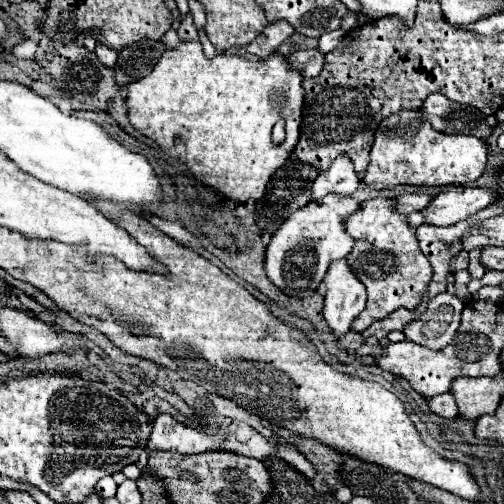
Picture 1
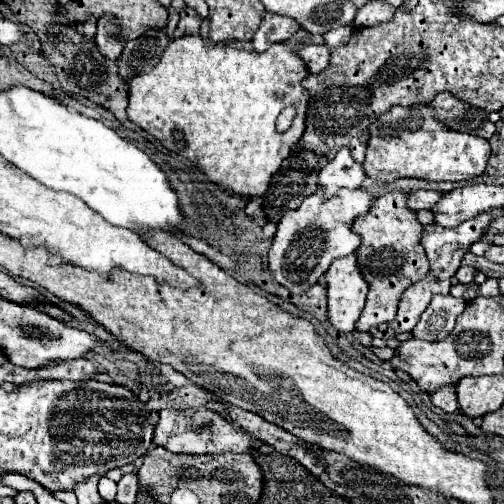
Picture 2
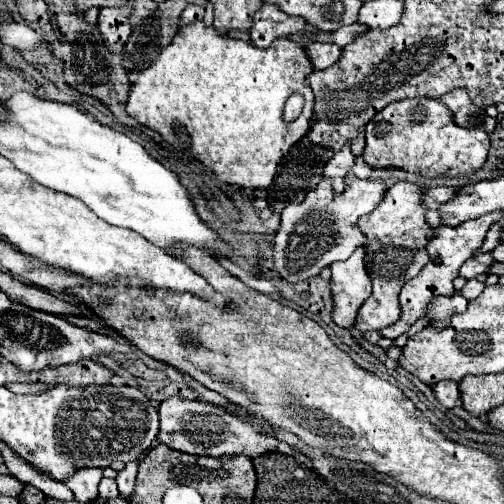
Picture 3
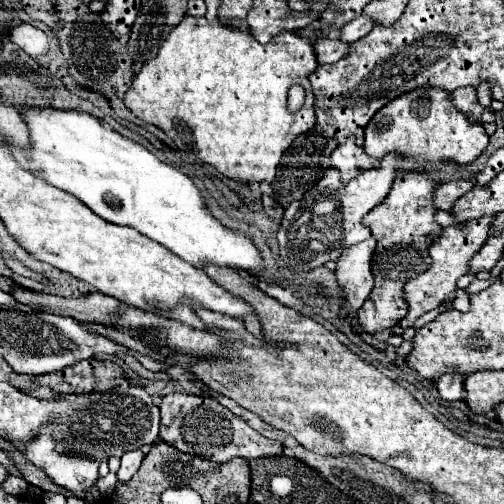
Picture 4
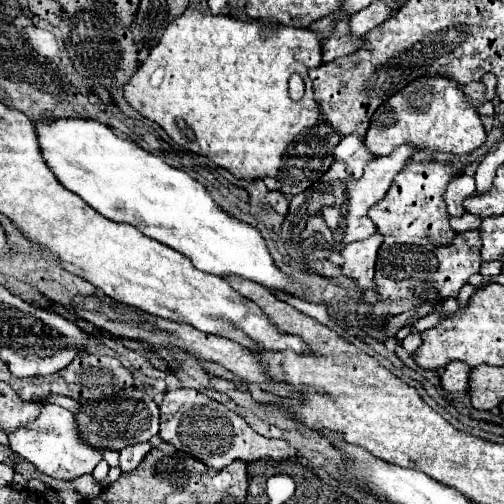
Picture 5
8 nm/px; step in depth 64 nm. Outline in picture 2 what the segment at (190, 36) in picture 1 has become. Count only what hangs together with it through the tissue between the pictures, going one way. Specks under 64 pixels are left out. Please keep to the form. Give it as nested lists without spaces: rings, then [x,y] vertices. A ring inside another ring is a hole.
[[[184,8],[180,12],[180,22],[176,28],[176,36],[188,36],[188,34],[198,34],[202,20],[198,20],[196,12],[192,8]]]

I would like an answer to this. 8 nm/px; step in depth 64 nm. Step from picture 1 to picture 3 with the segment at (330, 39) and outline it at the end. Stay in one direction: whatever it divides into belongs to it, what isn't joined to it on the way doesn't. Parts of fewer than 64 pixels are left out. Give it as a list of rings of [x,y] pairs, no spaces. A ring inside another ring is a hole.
[[[348,24],[348,26],[342,26],[338,30],[332,32],[332,42],[340,48],[344,48],[346,44],[350,44],[356,36],[360,36],[362,32],[366,32],[366,26],[362,24]]]

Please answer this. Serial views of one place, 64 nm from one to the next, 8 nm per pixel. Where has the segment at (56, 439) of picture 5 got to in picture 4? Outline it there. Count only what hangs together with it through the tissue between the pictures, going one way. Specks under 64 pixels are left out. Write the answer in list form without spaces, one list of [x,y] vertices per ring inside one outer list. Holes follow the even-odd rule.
[[[42,432],[34,442],[18,448],[30,462],[42,468],[56,484],[70,490],[76,498],[86,498],[86,494],[96,486],[98,462],[84,456],[58,454],[56,442],[50,432]]]

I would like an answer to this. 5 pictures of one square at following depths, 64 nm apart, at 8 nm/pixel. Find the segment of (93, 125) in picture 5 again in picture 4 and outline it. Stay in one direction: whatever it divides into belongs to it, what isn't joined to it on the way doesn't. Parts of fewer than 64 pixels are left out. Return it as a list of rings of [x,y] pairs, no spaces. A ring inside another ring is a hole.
[[[24,106],[20,110],[20,116],[30,132],[30,150],[16,152],[16,162],[28,168],[30,172],[42,174],[42,178],[48,184],[80,198],[94,214],[100,214],[104,220],[118,226],[132,226],[140,234],[152,238],[154,242],[162,244],[164,248],[168,248],[170,252],[174,252],[176,256],[184,258],[194,266],[202,266],[202,262],[212,262],[216,266],[226,266],[234,270],[252,270],[252,272],[264,270],[262,256],[256,252],[252,240],[238,230],[230,230],[222,226],[206,208],[194,182],[178,168],[160,162],[142,144],[118,134],[108,124],[100,122],[98,118],[86,112]]]

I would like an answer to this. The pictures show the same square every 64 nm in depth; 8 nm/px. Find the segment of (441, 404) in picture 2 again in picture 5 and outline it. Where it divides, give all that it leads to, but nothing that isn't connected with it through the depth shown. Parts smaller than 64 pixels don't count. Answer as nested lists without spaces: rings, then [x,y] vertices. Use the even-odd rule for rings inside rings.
[[[450,362],[440,374],[440,386],[444,392],[464,392],[468,388],[468,366],[464,362]]]

